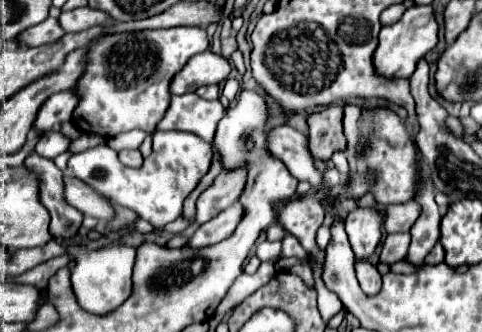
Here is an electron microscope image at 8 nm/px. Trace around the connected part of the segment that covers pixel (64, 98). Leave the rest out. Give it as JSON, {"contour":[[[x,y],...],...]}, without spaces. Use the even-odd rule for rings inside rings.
{"contour":[[[70,89],[70,91],[60,91],[60,93],[56,93],[56,95],[50,95],[50,97],[46,99],[46,105],[42,105],[40,111],[38,111],[34,129],[48,131],[48,129],[52,129],[52,125],[56,125],[56,123],[70,121],[72,111],[76,109],[76,105],[78,105],[78,93],[76,93],[74,89]]]}

